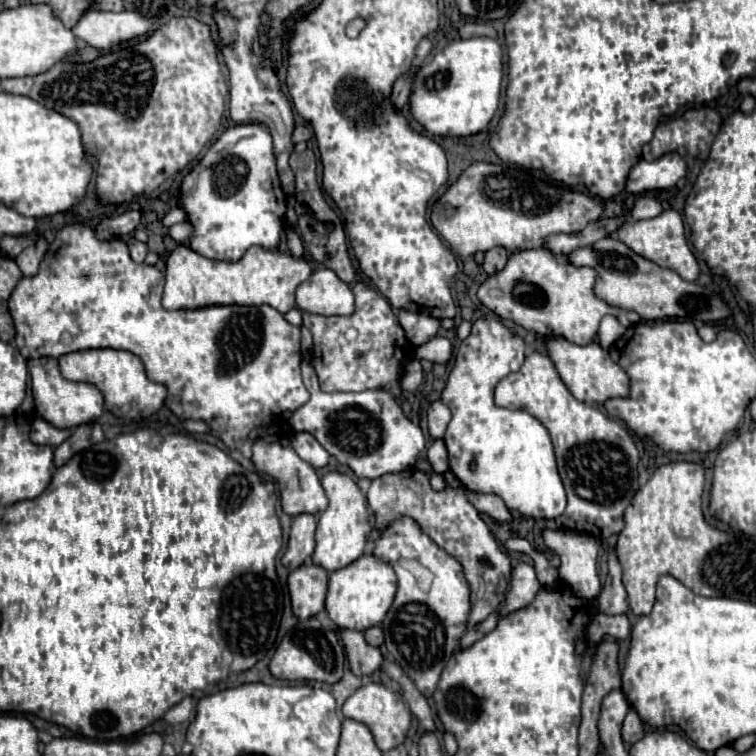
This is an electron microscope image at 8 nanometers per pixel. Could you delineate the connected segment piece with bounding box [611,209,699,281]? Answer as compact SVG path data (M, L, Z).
M667 209L653 219L641 219L641 221L633 221L633 223L625 221L625 227L621 227L621 231L617 231L617 235L611 235L611 237L621 239L621 243L625 243L637 255L657 263L659 267L675 271L685 281L695 281L699 277L699 265L697 265L697 261L687 245L681 215L673 209Z

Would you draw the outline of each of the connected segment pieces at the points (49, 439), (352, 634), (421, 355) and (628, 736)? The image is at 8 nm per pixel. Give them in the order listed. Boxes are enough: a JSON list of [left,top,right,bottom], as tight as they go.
[[31,417,71,447],[341,631,383,677],[417,335,451,363],[621,709,645,745]]

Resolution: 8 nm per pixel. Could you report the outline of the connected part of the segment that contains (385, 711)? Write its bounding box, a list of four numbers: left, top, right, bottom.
[343,683,411,753]

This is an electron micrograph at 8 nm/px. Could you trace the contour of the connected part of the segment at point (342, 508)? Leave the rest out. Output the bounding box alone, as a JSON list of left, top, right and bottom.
[311,471,371,571]

